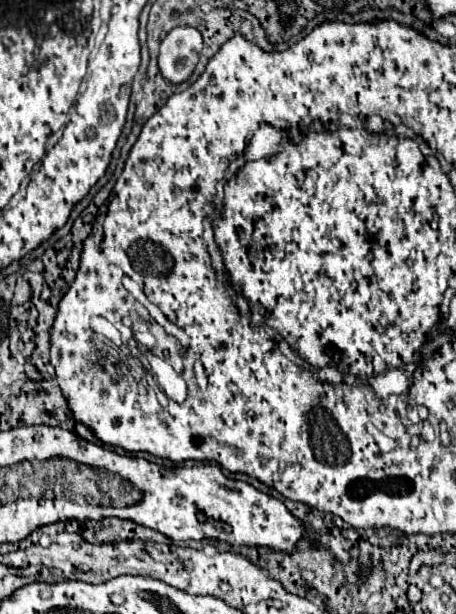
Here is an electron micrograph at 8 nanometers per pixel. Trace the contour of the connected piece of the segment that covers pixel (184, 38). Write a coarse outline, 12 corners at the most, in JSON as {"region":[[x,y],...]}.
{"region":[[189,26],[171,30],[157,60],[173,86],[199,62],[203,38]]}

